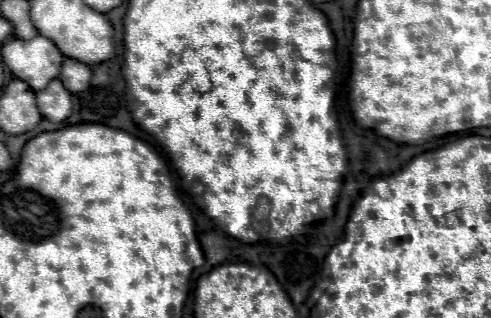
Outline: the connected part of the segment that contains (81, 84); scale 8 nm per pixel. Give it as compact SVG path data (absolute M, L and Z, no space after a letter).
M72 58L64 60L60 80L70 92L74 92L74 94L84 92L90 86L90 78L92 78L90 66L86 66L86 64L78 62L78 60L72 60Z

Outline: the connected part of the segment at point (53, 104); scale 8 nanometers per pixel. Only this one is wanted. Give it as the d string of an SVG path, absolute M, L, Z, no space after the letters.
M56 78L44 88L44 92L36 92L36 104L44 118L50 122L62 122L72 112L72 94Z

